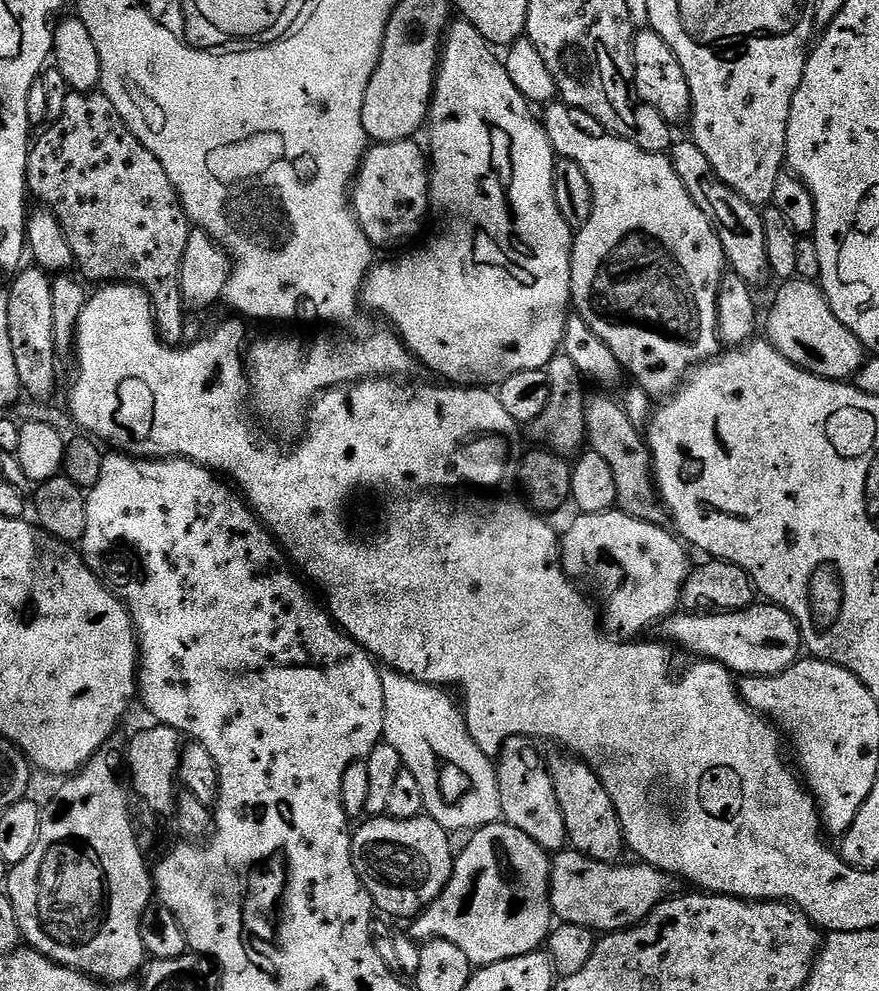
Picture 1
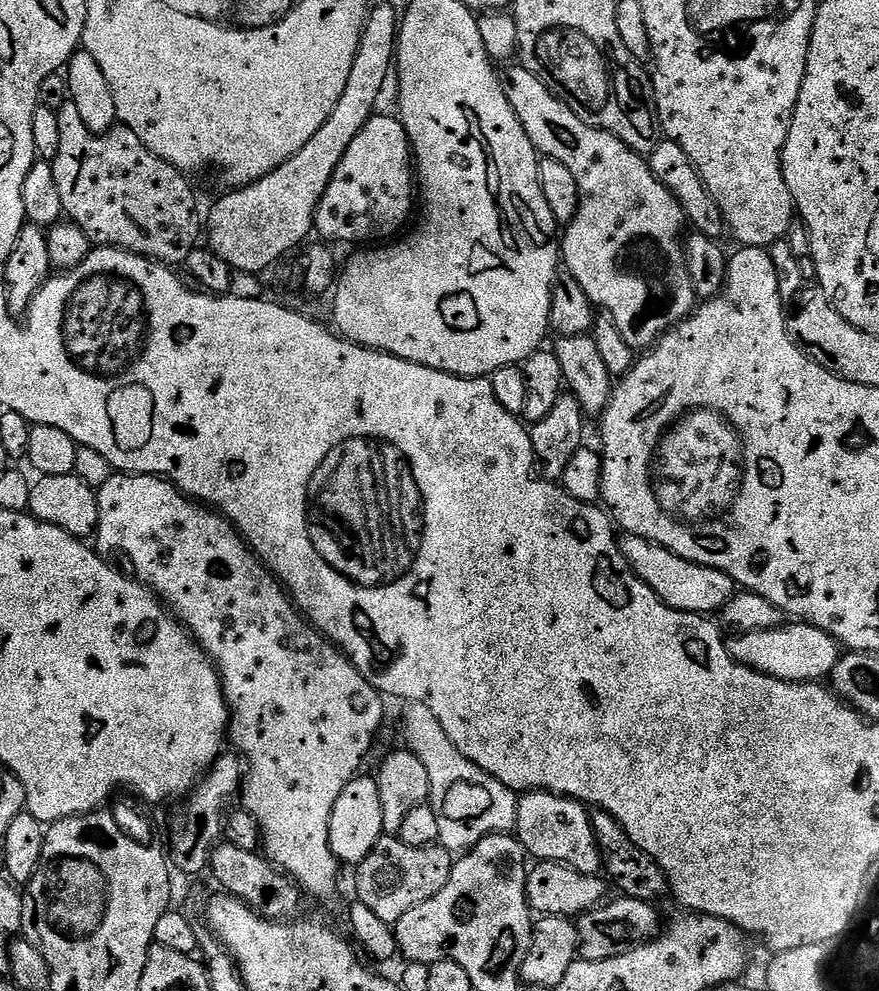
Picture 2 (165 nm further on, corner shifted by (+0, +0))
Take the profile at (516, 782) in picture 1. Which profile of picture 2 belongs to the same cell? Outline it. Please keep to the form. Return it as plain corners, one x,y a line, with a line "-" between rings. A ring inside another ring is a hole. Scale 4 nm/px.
543,790
521,795
516,806
514,835
533,861
549,860
564,864
587,876
601,871
602,861
592,829
592,817
579,800
569,800
567,796
555,796
553,792

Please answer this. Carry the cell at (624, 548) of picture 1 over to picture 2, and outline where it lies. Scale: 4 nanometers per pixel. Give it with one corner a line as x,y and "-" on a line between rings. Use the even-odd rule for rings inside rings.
625,535
622,540
622,551
632,571
656,592
656,599
679,612
719,613
727,608
738,591
738,585
724,572
715,572
713,568
692,564
689,560
683,560
681,556
676,556
668,549
661,548
660,545
653,544
651,540
644,540
640,536

